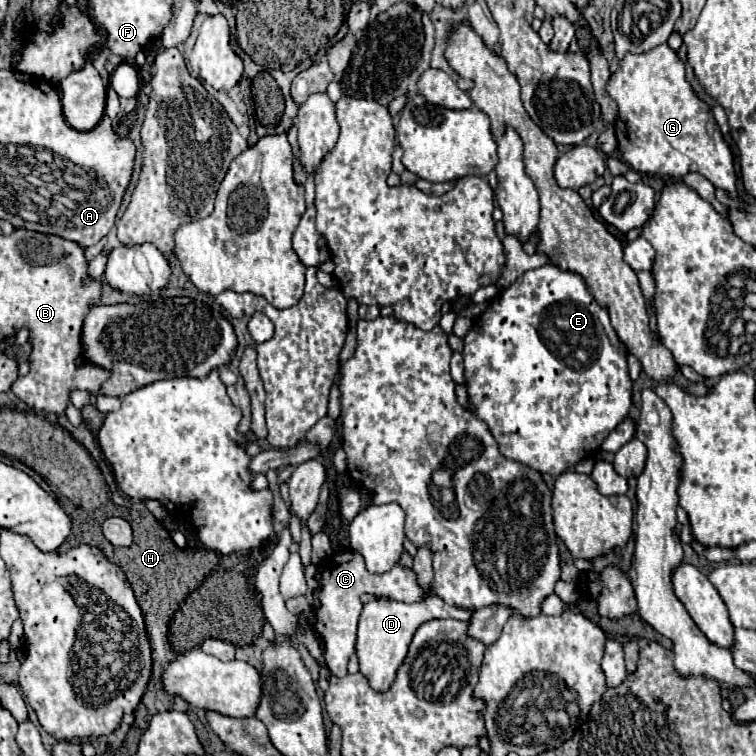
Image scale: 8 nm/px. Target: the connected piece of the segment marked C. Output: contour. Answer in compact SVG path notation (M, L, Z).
M344 552L332 556L324 568L320 564L320 608L316 610L316 632L320 640L324 640L326 650L326 664L332 676L342 678L348 674L348 658L356 648L356 624L360 616L360 596L362 594L374 594L374 596L388 596L392 600L400 602L422 602L424 596L434 594L434 584L422 586L418 584L418 578L414 576L412 568L402 566L400 562L384 574L370 574L366 570L366 562L358 552Z

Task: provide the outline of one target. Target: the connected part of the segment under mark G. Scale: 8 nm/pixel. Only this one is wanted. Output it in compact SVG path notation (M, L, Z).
M668 44L652 48L644 54L626 54L624 60L620 62L620 70L610 76L606 90L610 98L618 104L618 120L616 120L618 148L622 152L622 158L636 172L668 174L676 178L686 176L690 172L698 172L704 178L708 178L716 188L724 188L732 198L738 198L738 192L734 188L736 174L732 164L732 152L718 130L712 110L692 92L692 86L686 82L684 64L678 60L676 52L668 48Z

